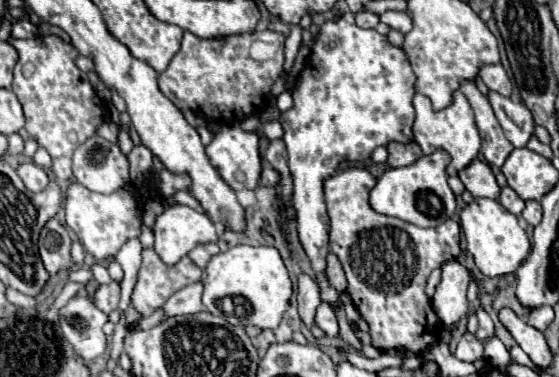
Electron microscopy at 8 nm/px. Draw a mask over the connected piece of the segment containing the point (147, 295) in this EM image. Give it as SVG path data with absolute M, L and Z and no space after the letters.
M154 248L142 250L142 276L134 286L131 303L140 316L154 314L164 300L168 300L180 288L202 280L202 270L184 256L178 264L166 266Z

